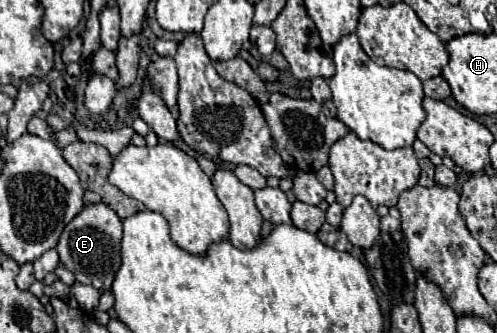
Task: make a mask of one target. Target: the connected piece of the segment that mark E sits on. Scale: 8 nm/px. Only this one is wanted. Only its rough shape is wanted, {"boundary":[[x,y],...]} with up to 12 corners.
{"boundary":[[100,202],[56,250],[78,282],[104,292],[120,268],[122,222]]}

